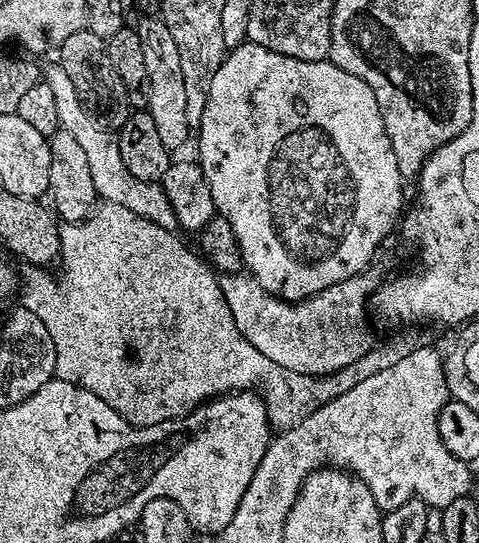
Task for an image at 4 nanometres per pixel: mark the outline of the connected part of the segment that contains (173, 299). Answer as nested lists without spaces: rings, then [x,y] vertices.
[[[102,203],[91,212],[85,221],[66,223],[61,226],[58,251],[60,262],[62,261],[62,274],[59,277],[53,277],[49,273],[51,270],[46,267],[26,267],[23,268],[23,273],[22,270],[20,273],[21,308],[35,313],[44,323],[44,327],[48,327],[48,335],[52,335],[52,343],[56,347],[54,372],[57,380],[76,383],[80,387],[92,391],[92,395],[104,399],[104,403],[108,403],[108,407],[115,409],[131,425],[164,423],[190,413],[199,405],[215,397],[235,391],[256,391],[258,396],[262,398],[262,402],[266,404],[266,415],[270,418],[271,430],[291,429],[296,427],[296,423],[300,423],[312,411],[316,411],[324,403],[336,399],[336,395],[344,395],[344,391],[352,391],[352,387],[356,387],[356,383],[364,383],[364,379],[376,375],[376,371],[385,371],[388,367],[392,367],[392,363],[400,363],[400,359],[404,359],[404,355],[419,348],[420,341],[418,341],[414,331],[404,331],[401,332],[404,334],[390,338],[383,345],[382,342],[374,344],[368,352],[360,355],[360,359],[356,359],[356,363],[344,367],[338,373],[329,373],[327,377],[313,377],[312,375],[304,375],[300,371],[288,371],[288,367],[280,367],[280,363],[272,363],[272,359],[260,355],[260,351],[256,351],[256,347],[252,347],[252,343],[248,343],[248,339],[244,339],[244,335],[240,335],[240,331],[222,298],[222,286],[219,278],[215,276],[209,265],[199,260],[193,252],[190,254],[174,236],[175,234],[171,230],[160,227],[143,217],[138,217],[132,211],[128,211],[128,207]]]

